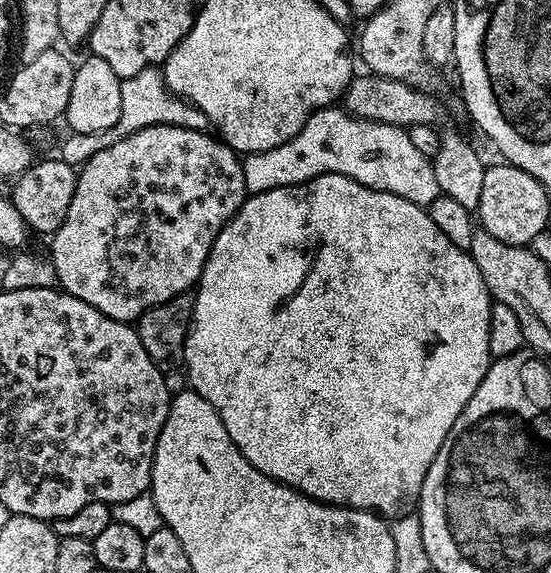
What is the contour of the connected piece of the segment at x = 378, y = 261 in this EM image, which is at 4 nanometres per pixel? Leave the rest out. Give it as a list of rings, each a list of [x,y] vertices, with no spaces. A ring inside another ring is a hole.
[[[319,175],[316,179],[299,183],[293,187],[275,187],[266,193],[249,194],[244,204],[240,206],[240,212],[232,218],[231,223],[227,223],[220,230],[220,236],[214,241],[212,252],[208,254],[204,272],[200,274],[199,284],[194,291],[192,321],[188,329],[188,339],[184,342],[182,367],[188,370],[188,379],[192,382],[189,383],[191,390],[198,392],[201,399],[205,399],[209,407],[216,410],[230,441],[240,451],[240,455],[246,457],[246,461],[254,465],[254,469],[264,474],[266,479],[275,479],[277,483],[285,487],[293,487],[295,491],[300,492],[301,495],[307,495],[309,499],[317,499],[320,503],[330,503],[333,507],[353,511],[371,511],[380,517],[399,517],[411,512],[417,506],[422,481],[426,481],[426,473],[434,457],[438,457],[438,449],[442,449],[442,441],[446,441],[446,433],[450,433],[450,425],[454,425],[456,415],[462,413],[466,401],[470,401],[472,391],[478,389],[480,376],[488,371],[493,302],[488,287],[484,283],[483,274],[469,252],[465,248],[454,245],[454,241],[450,241],[450,237],[446,237],[446,233],[442,233],[442,229],[438,229],[438,225],[430,221],[425,208],[406,201],[394,193],[370,189],[345,175]]]

